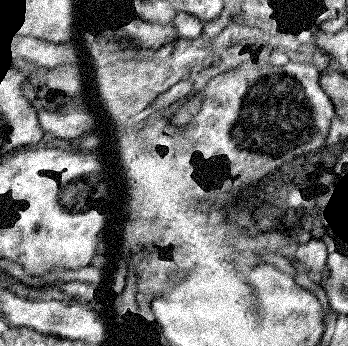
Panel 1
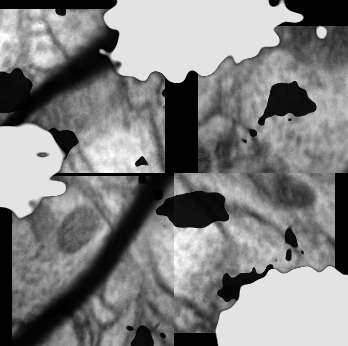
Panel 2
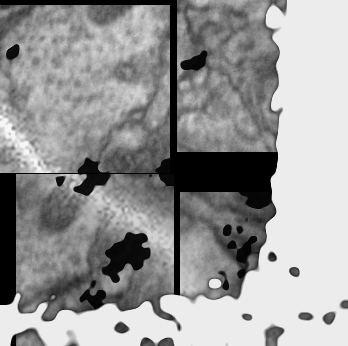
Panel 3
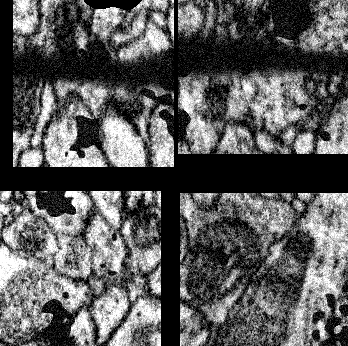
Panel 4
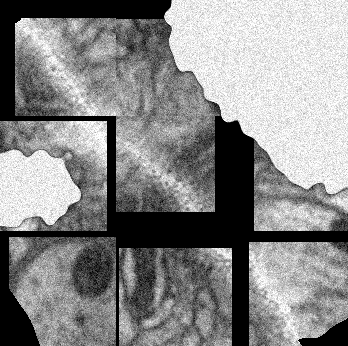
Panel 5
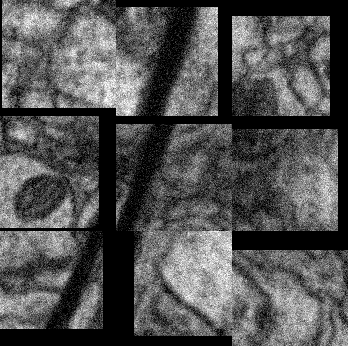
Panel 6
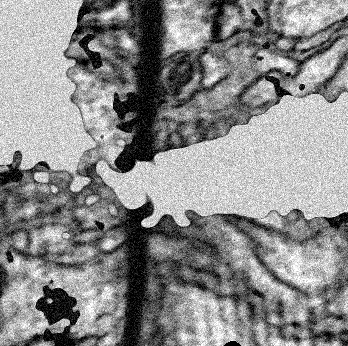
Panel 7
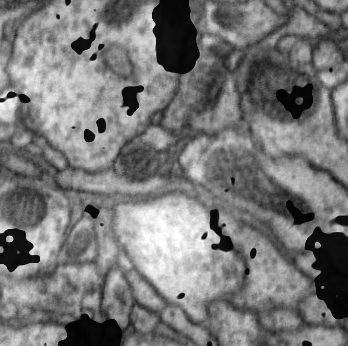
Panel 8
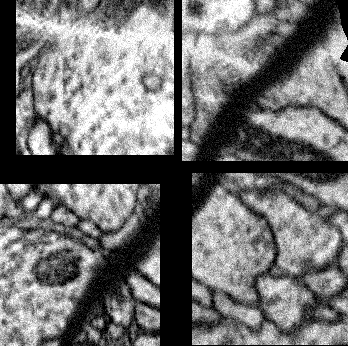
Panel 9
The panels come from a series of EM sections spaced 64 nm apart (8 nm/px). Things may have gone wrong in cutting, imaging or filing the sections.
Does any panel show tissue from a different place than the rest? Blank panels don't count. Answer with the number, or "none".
4

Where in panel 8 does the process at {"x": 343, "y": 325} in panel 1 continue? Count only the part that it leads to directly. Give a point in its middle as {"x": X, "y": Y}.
{"x": 317, "y": 309}

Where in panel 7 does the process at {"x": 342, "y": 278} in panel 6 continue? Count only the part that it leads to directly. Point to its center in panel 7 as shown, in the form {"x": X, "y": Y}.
{"x": 236, "y": 249}

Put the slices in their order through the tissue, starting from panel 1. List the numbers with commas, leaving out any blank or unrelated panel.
1, 5, 6, 7, 2, 3, 9, 8

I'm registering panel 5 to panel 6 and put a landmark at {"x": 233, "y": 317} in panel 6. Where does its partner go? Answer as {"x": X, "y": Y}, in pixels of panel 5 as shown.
{"x": 309, "y": 250}

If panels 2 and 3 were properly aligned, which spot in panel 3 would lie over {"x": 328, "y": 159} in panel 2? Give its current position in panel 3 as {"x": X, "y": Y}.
{"x": 87, "y": 101}

